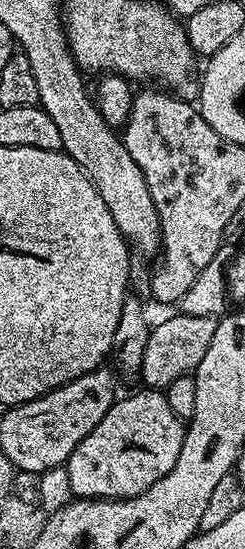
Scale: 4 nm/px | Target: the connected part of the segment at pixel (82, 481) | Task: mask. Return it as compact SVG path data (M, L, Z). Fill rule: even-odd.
M148 386L142 389L142 392L133 392L130 396L122 395L114 399L107 414L103 414L99 426L95 426L95 430L91 430L91 434L83 438L69 455L64 467L67 470L67 478L71 478L74 497L82 500L126 500L138 496L143 494L143 490L155 486L155 482L159 482L159 478L163 478L167 470L171 470L171 466L179 462L179 450L183 450L186 425L181 417L175 414L175 410L167 406L164 391Z

